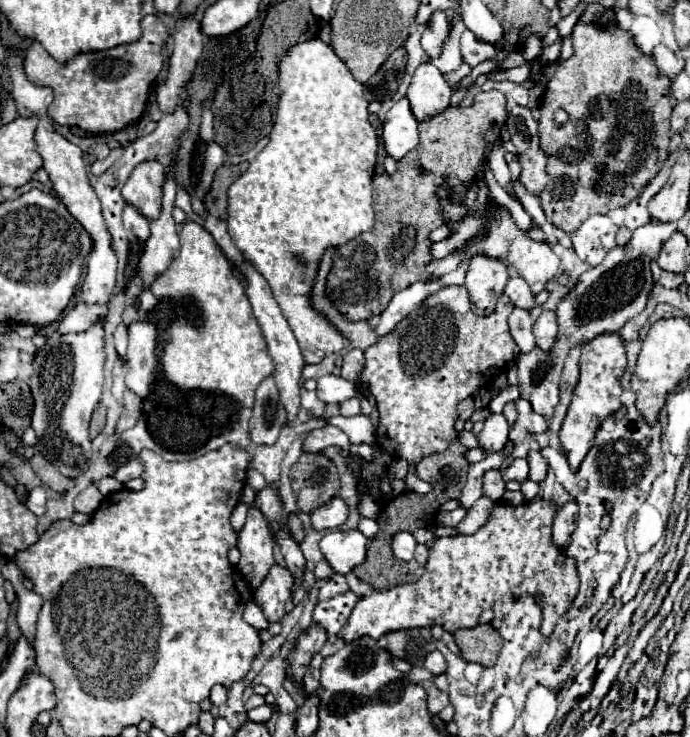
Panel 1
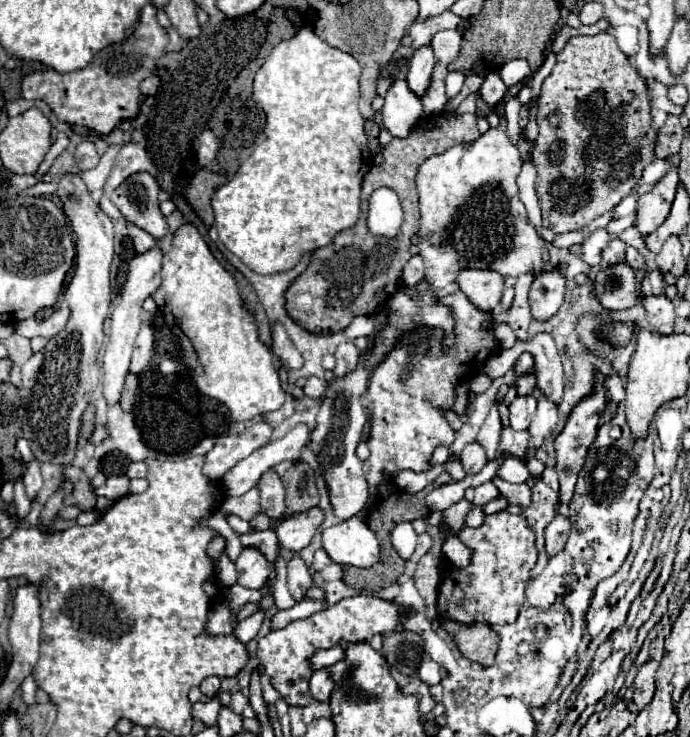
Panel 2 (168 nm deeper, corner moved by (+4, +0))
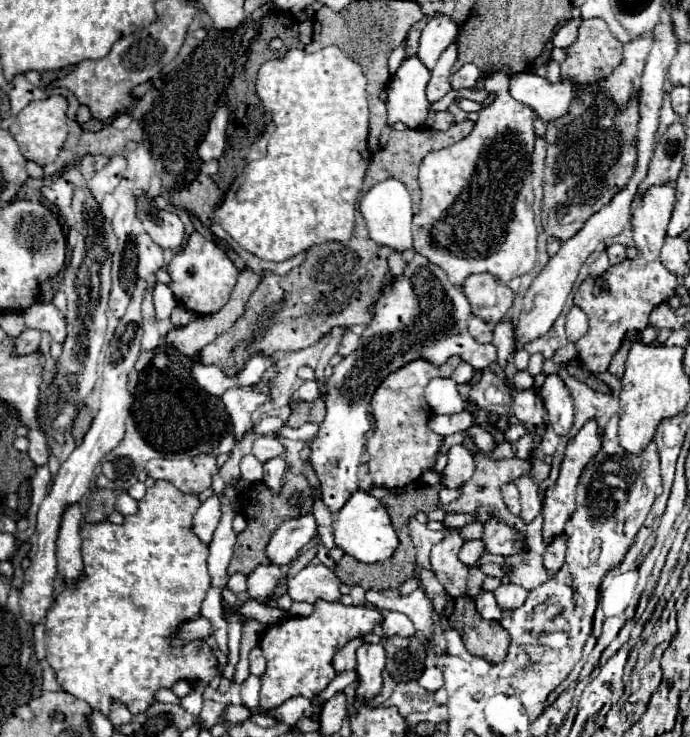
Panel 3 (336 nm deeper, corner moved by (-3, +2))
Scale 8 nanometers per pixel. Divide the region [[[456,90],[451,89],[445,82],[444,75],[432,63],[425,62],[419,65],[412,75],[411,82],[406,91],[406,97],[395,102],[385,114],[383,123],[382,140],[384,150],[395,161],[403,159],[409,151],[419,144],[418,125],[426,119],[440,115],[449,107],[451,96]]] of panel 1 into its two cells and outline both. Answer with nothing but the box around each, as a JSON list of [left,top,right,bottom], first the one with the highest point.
[[406,63,456,122],[382,97,420,161]]

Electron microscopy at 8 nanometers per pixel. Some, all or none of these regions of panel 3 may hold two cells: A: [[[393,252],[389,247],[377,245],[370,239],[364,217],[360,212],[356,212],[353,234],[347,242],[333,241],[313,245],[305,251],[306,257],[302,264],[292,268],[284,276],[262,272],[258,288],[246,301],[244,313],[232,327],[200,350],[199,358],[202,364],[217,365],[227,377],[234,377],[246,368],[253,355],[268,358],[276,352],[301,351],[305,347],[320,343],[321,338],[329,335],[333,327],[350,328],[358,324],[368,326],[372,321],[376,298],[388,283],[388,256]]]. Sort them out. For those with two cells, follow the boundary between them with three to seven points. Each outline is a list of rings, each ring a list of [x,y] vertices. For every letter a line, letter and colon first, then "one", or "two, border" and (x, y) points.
A: one

